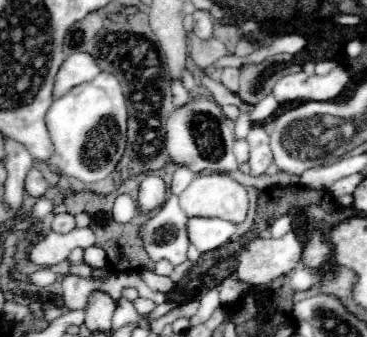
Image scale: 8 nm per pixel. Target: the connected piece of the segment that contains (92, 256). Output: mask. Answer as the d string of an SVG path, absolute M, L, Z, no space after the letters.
M91 246L91 248L85 248L85 258L83 262L91 268L105 268L107 266L107 260L105 260L105 250L103 248L97 248L97 246Z

